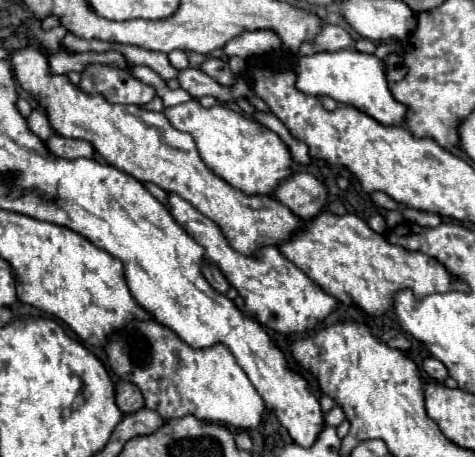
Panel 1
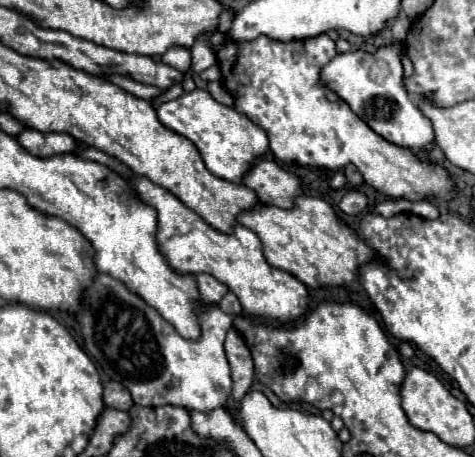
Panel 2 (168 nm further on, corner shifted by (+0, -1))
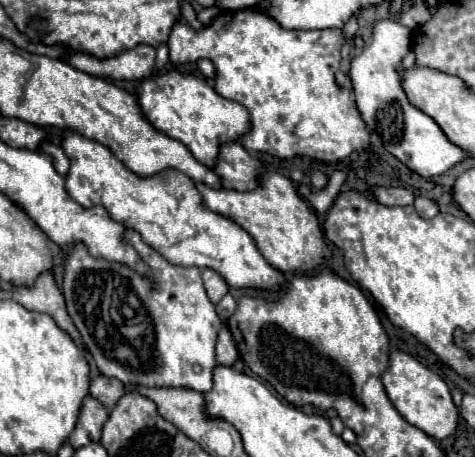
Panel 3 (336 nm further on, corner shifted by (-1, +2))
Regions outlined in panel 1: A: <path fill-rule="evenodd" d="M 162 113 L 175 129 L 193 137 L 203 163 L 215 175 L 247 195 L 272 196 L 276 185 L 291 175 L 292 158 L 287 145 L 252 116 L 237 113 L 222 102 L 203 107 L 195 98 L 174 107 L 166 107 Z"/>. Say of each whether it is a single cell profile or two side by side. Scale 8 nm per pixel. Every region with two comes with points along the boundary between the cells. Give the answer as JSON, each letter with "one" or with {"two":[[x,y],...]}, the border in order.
{"A":"one"}

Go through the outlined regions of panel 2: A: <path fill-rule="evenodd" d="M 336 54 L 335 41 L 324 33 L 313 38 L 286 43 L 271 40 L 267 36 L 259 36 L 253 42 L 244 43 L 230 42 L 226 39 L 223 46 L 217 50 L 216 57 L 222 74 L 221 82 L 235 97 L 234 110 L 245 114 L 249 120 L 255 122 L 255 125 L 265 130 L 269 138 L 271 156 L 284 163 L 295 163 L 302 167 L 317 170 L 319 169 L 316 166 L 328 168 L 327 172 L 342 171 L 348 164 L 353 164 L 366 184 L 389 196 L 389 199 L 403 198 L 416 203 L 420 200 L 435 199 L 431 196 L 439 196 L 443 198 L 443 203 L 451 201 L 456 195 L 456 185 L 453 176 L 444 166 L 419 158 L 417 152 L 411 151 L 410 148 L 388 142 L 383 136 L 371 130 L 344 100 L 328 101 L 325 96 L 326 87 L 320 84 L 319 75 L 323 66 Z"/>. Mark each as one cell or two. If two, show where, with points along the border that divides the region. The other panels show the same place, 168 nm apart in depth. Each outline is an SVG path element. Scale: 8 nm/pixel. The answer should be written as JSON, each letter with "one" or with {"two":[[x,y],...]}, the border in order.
{"A":"one"}

